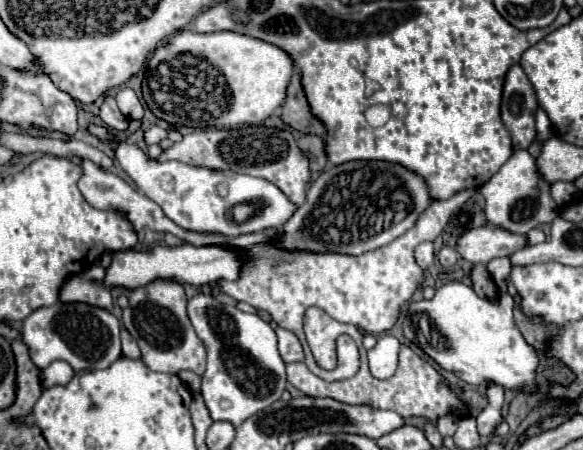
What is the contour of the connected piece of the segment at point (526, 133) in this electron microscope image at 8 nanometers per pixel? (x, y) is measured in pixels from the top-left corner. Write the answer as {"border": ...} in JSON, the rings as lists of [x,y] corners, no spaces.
{"border":[[[515,64],[505,78],[501,118],[511,134],[513,148],[529,148],[535,138],[535,112],[537,112],[535,90],[525,76],[523,68]]]}

